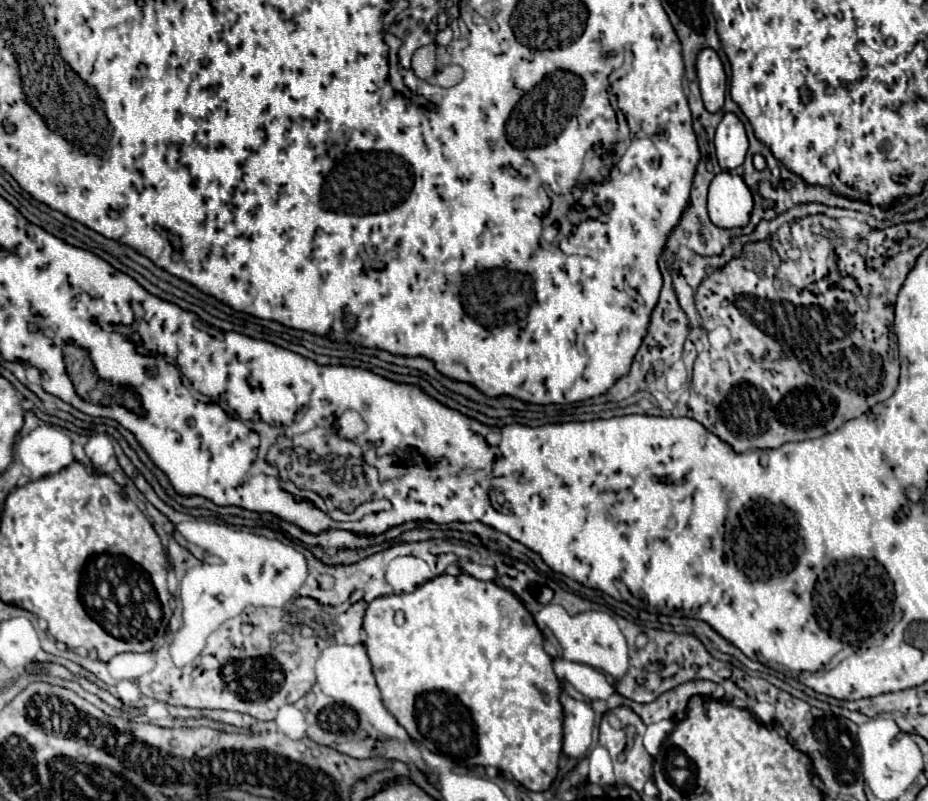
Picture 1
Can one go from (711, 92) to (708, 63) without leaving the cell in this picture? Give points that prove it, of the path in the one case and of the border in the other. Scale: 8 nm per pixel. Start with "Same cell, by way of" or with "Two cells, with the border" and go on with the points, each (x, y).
Same cell, by way of (706, 77)

